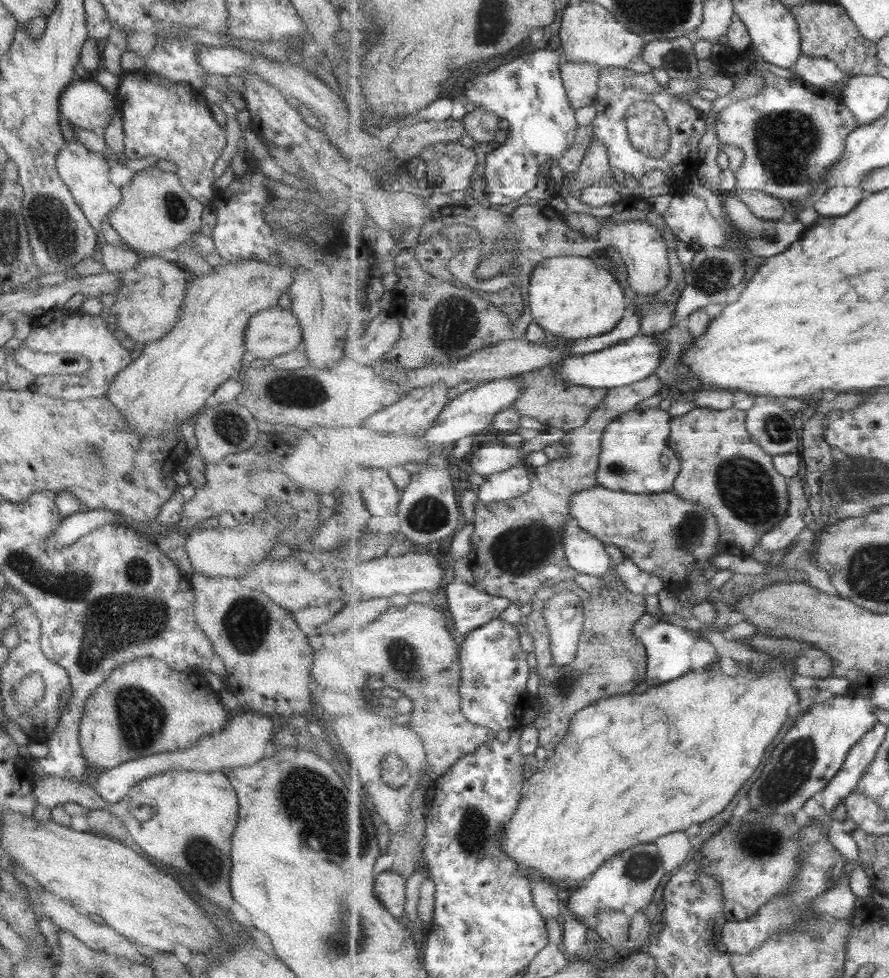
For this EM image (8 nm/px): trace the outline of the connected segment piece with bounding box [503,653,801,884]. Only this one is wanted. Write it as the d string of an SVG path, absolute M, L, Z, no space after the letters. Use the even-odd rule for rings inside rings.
M763 653L763 662L767 666L763 671L761 669L751 671L745 666L740 666L741 674L736 676L723 674L723 668L719 666L719 663L713 663L705 673L690 671L671 682L656 687L649 686L644 693L605 697L577 712L573 716L568 735L552 753L548 754L543 766L526 780L521 792L522 800L518 812L506 825L506 842L503 843L505 855L512 857L512 860L524 871L534 869L541 873L541 876L560 884L563 882L567 884L569 880L571 882L579 880L580 884L588 881L617 853L636 847L637 844L656 843L661 836L667 836L671 832L686 832L691 824L703 824L721 814L721 811L727 808L727 804L731 804L731 800L737 796L737 792L743 788L743 784L757 772L759 764L763 762L763 756L767 754L767 748L775 742L787 718L793 715L801 700L799 693L793 688L795 665L791 661L787 663L785 657L775 657L769 653Z

